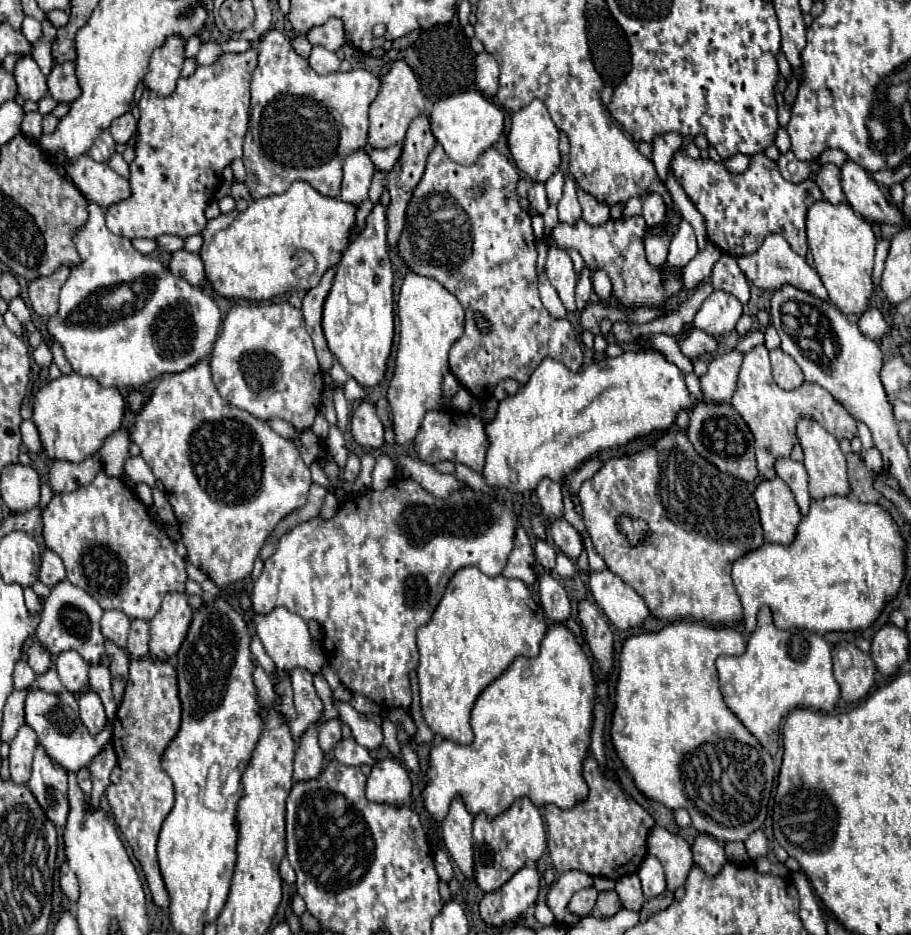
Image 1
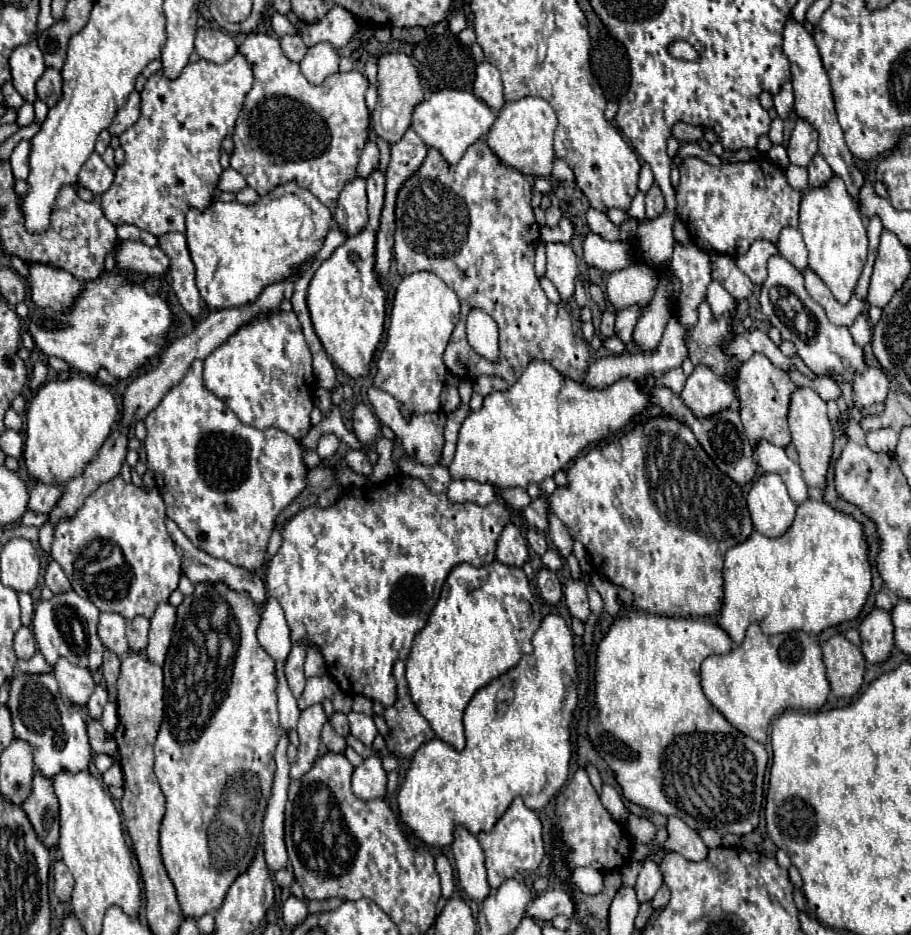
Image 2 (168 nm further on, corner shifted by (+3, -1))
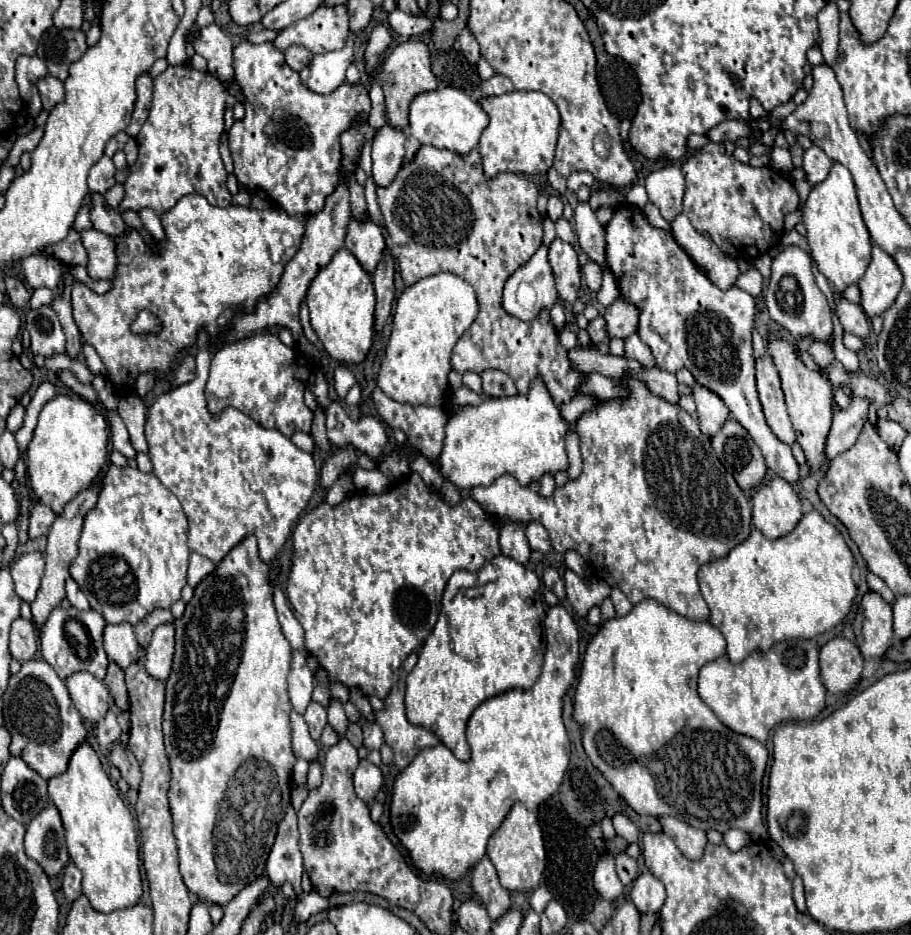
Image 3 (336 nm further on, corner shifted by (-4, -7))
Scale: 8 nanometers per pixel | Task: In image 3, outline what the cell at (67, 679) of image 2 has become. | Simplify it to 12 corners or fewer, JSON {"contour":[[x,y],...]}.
{"contour":[[89,672],[65,684],[83,720],[103,720],[109,690]]}

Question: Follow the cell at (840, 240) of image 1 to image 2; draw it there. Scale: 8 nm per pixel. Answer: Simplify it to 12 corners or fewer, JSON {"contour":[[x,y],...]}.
{"contour":[[834,176],[806,190],[808,266],[840,304],[866,264],[868,234]]}

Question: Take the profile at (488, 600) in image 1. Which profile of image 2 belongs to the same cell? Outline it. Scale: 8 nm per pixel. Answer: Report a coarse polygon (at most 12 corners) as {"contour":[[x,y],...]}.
{"contour":[[458,564],[406,660],[440,740],[532,652],[542,612],[522,568]]}

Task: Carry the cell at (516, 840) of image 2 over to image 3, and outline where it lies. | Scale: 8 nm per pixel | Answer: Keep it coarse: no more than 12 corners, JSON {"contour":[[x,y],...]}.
{"contour":[[515,802],[487,844],[507,890],[545,870],[537,816]]}

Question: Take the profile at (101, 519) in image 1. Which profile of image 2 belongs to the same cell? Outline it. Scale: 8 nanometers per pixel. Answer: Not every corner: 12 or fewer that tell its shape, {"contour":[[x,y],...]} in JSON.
{"contour":[[116,476],[50,556],[100,612],[150,618],[182,574],[156,488]]}

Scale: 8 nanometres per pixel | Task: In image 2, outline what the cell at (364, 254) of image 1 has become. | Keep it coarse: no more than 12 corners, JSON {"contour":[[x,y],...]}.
{"contour":[[384,174],[368,176],[368,226],[322,262],[314,330],[352,378],[382,340],[376,274]]}

